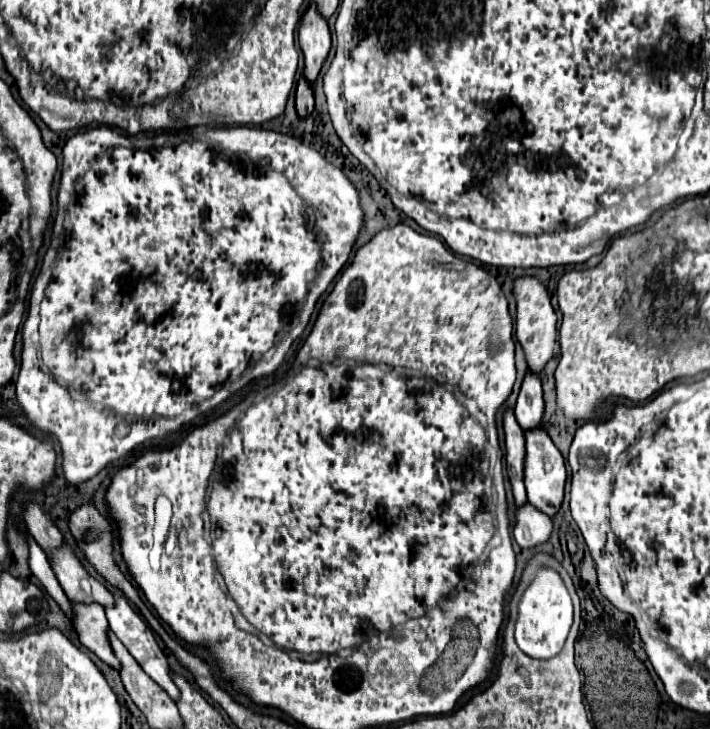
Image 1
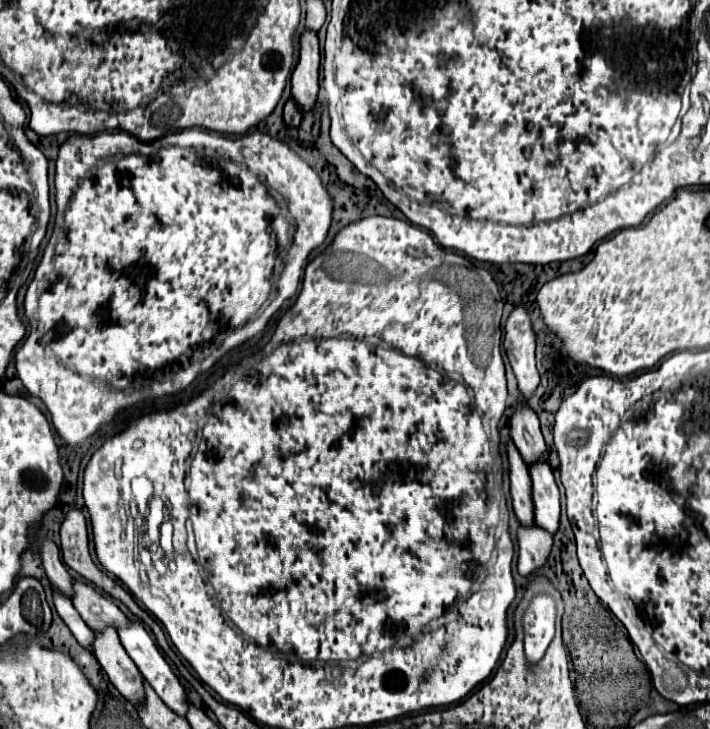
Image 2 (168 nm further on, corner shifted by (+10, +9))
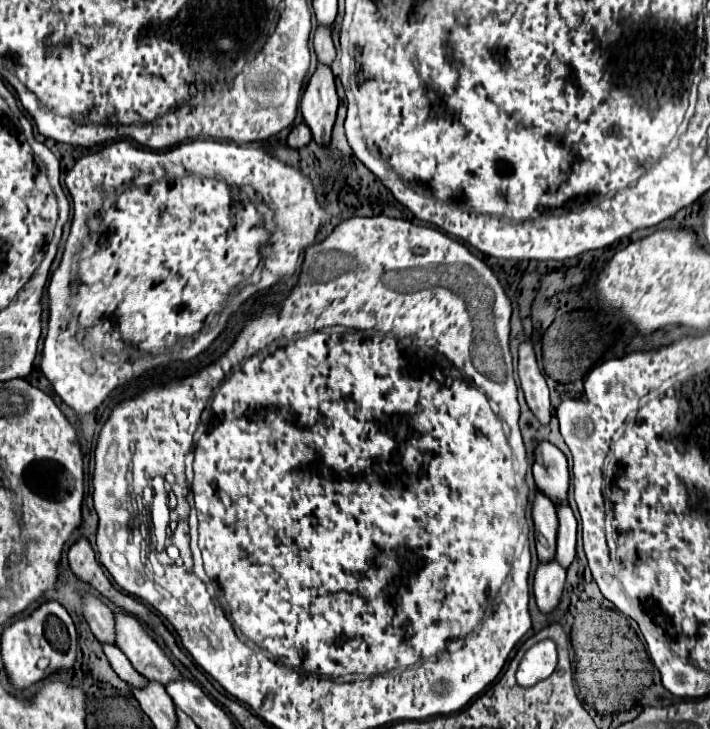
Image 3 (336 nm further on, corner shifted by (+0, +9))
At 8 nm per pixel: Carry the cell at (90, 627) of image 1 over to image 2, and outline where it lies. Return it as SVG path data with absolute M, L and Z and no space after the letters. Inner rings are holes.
M106 628L104 632L96 634L94 656L116 690L134 708L140 708L144 704L144 676L140 676L130 656L126 656L126 650L122 648L118 632L114 628Z

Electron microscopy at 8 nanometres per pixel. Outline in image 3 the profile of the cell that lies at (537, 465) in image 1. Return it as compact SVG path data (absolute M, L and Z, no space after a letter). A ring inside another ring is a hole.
M568 502L556 504L558 512L558 548L556 548L556 558L560 564L566 568L572 564L574 554L576 554L576 518L574 512L570 510Z

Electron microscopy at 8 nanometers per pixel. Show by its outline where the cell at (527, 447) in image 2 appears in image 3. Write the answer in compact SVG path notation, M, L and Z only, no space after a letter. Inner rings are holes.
M540 442L534 452L532 464L536 486L552 500L560 502L566 500L568 492L568 462L566 456L550 442Z

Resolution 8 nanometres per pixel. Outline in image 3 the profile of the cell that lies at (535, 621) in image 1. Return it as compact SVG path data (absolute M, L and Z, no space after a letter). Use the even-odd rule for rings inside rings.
M546 638L534 644L522 658L516 680L520 686L532 686L544 678L548 678L556 668L556 644Z

